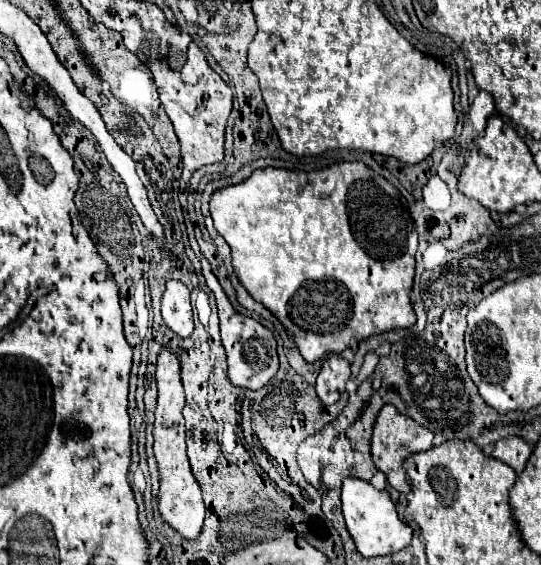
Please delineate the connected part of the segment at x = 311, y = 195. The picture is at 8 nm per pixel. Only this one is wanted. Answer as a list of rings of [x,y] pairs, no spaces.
[[[340,162],[324,170],[294,172],[288,176],[286,174],[288,172],[284,168],[260,168],[254,170],[252,176],[246,178],[244,182],[216,190],[210,198],[210,214],[214,218],[214,226],[232,248],[234,272],[238,280],[244,284],[244,288],[252,294],[252,298],[264,304],[284,324],[288,336],[294,340],[306,362],[316,362],[326,354],[340,354],[354,340],[362,342],[364,338],[370,338],[374,334],[384,334],[394,328],[412,328],[416,324],[416,314],[410,302],[410,292],[414,280],[414,254],[418,248],[418,234],[406,204],[400,198],[390,196],[382,186],[378,186],[364,162]]]

